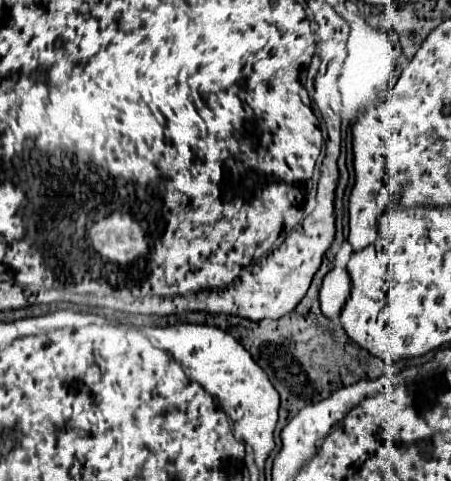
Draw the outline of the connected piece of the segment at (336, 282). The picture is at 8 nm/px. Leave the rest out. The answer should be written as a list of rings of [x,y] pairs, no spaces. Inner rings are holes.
[[[345,241],[336,255],[334,269],[324,277],[320,289],[322,313],[330,321],[338,321],[338,313],[342,313],[342,305],[346,305],[346,297],[350,295],[350,275],[346,265],[352,252],[352,246]]]

